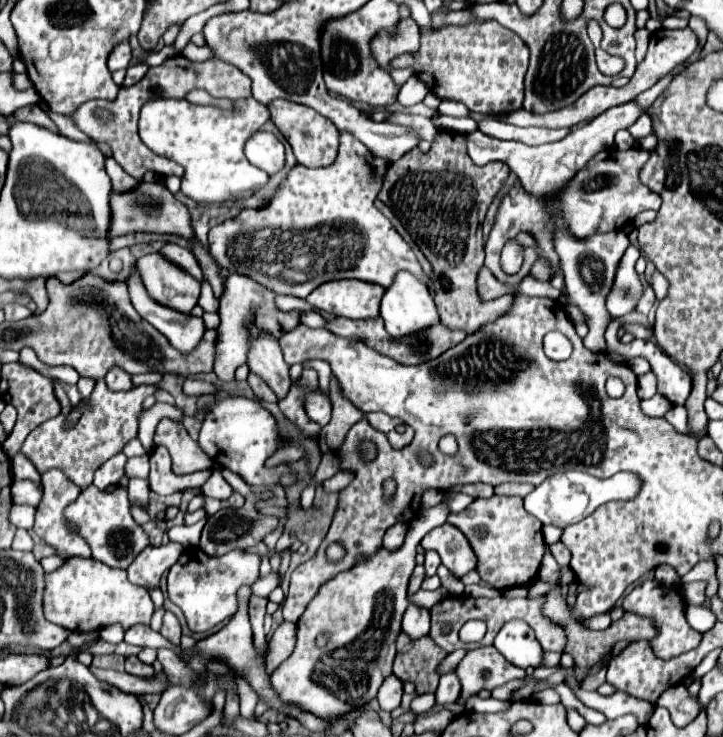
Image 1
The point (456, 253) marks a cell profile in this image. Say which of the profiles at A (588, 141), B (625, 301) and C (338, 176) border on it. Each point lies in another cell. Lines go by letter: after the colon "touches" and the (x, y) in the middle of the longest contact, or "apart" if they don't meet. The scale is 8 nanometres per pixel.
A: touches (485, 163)
B: apart
C: touches (383, 180)

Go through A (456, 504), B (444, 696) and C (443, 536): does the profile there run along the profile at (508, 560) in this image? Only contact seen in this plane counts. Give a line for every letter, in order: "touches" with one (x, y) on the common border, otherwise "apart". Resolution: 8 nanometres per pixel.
A: touches (463, 509)
B: apart
C: touches (466, 539)

